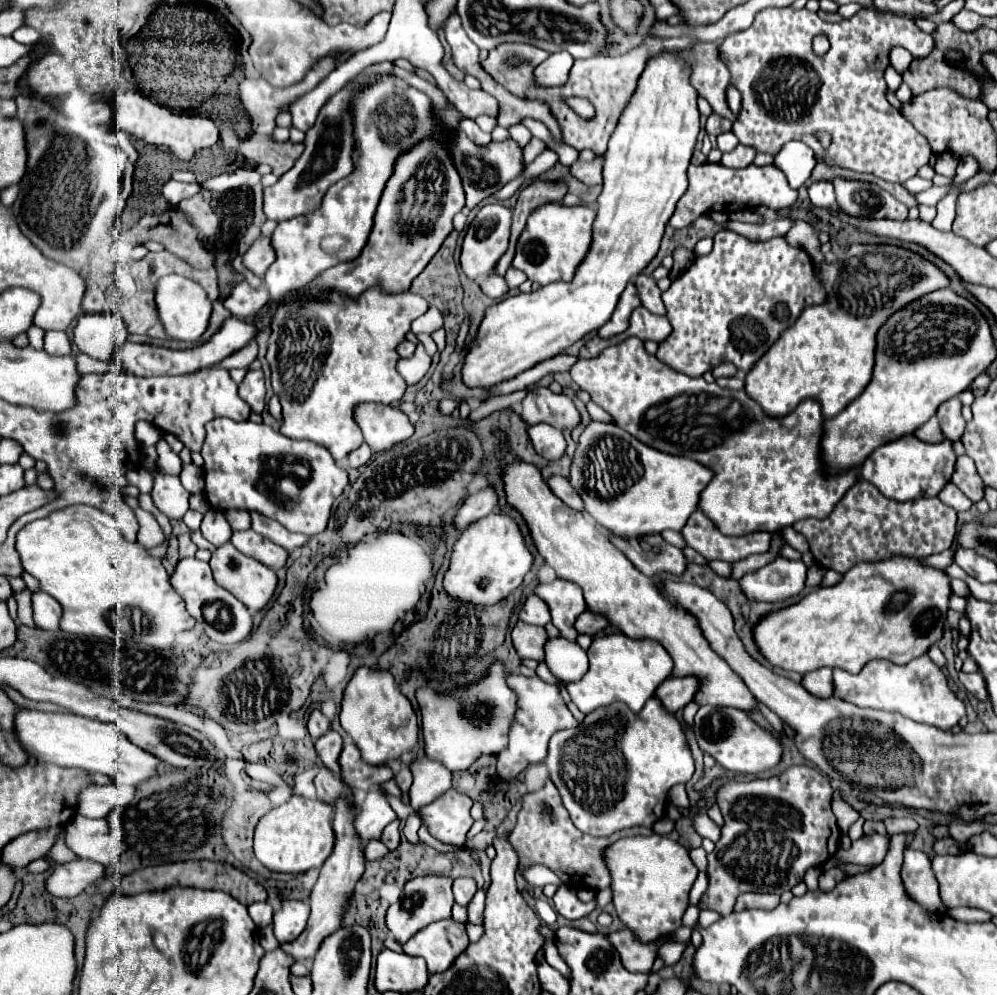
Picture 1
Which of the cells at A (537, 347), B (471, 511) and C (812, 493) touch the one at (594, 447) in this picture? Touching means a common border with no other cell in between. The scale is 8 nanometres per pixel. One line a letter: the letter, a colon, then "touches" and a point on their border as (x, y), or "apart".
A: apart
B: apart
C: touches (671, 454)

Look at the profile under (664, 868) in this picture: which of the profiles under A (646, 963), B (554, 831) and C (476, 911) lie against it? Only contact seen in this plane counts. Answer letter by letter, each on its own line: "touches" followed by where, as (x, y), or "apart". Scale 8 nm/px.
A: touches (636, 939)
B: touches (611, 844)
C: apart

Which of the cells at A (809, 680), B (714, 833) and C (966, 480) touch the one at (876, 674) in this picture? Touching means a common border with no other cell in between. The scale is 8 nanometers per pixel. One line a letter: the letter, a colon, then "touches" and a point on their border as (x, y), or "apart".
A: touches (831, 681)
B: apart
C: apart

